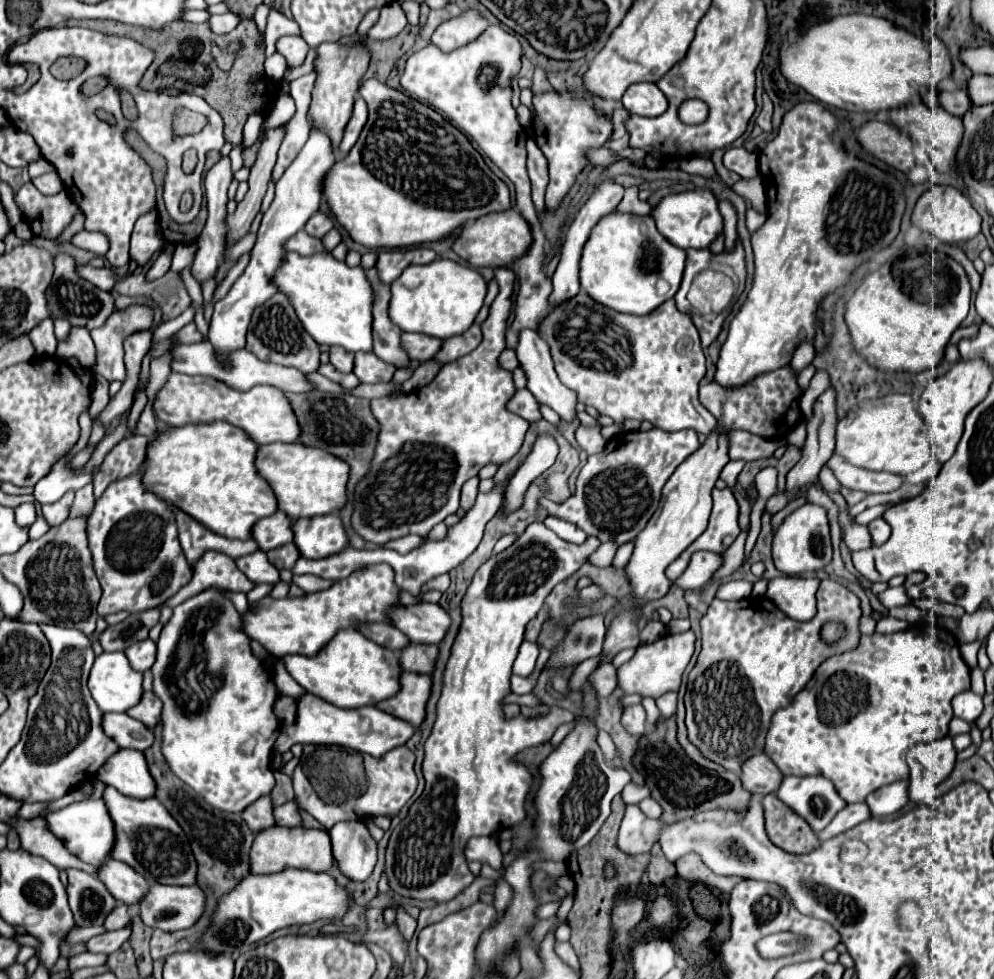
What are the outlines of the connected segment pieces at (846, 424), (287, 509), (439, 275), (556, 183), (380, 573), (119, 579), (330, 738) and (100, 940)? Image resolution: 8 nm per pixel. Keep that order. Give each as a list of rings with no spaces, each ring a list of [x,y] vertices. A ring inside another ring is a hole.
[[[888,394],[852,408],[838,422],[836,454],[844,456],[852,466],[900,476],[916,472],[932,458],[928,428],[908,394]]]
[[[302,442],[262,444],[256,452],[256,470],[272,486],[278,508],[292,520],[304,516],[324,516],[344,506],[348,464],[332,458],[332,454],[320,448],[304,446]]]
[[[438,258],[424,266],[408,266],[390,284],[390,320],[404,332],[424,332],[434,338],[450,338],[464,334],[482,308],[486,296],[486,280],[468,266],[460,266],[454,260]]]
[[[572,90],[534,94],[532,108],[536,114],[532,124],[532,130],[536,134],[534,140],[536,146],[542,150],[544,158],[548,160],[550,174],[550,184],[546,188],[546,208],[554,212],[574,186],[578,174],[590,164],[586,152],[590,148],[604,146],[612,138],[614,122],[594,108],[592,98],[576,98]]]
[[[378,564],[338,580],[328,590],[306,594],[302,598],[274,600],[264,596],[260,602],[250,604],[248,612],[240,616],[240,630],[250,640],[260,642],[274,658],[286,654],[314,656],[340,628],[354,628],[360,622],[388,622],[386,610],[400,604],[398,592],[400,588],[392,582],[392,568]]]
[[[140,472],[112,482],[102,498],[96,500],[88,518],[88,542],[102,586],[100,616],[122,610],[132,614],[162,606],[192,578],[178,542],[174,514],[166,502],[142,486]]]
[[[306,692],[296,700],[296,722],[290,726],[282,726],[276,740],[276,750],[280,748],[280,752],[286,752],[294,744],[338,744],[370,756],[384,756],[390,748],[406,744],[412,734],[414,726],[408,726],[408,722],[400,722],[400,718],[384,714],[376,706],[336,710],[336,706],[328,706],[328,702],[320,702],[320,698]]]
[[[118,930],[118,931],[106,931],[104,934],[95,936],[88,942],[88,950],[90,952],[102,952],[102,954],[112,954],[116,951],[116,948],[128,940],[132,934],[132,930]]]

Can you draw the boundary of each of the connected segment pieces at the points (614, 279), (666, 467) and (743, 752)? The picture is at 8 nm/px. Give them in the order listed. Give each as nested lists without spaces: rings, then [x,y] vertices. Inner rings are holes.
[[[610,212],[592,228],[580,256],[580,288],[586,290],[590,298],[596,302],[624,314],[648,314],[662,302],[670,300],[682,280],[686,264],[686,252],[678,246],[672,246],[658,230],[652,220],[652,216],[638,216],[638,214],[626,214],[626,212]]]
[[[652,428],[648,432],[624,434],[614,446],[606,444],[600,454],[588,456],[586,466],[576,478],[576,492],[566,502],[552,504],[542,498],[540,504],[548,514],[574,522],[588,536],[600,538],[600,542],[616,542],[618,546],[632,542],[656,512],[660,490],[666,480],[698,448],[700,442],[696,430],[666,432]]]
[[[824,578],[824,580],[820,582],[820,588],[818,588],[818,604],[816,604],[816,608],[818,608],[818,612],[816,612],[816,616],[814,616],[812,620],[808,620],[808,622],[798,622],[798,620],[788,618],[772,600],[768,600],[768,598],[764,598],[764,596],[762,596],[762,598],[750,596],[750,598],[740,600],[740,602],[726,602],[726,600],[718,600],[718,598],[716,598],[716,600],[708,606],[708,612],[706,612],[706,614],[702,616],[702,620],[700,620],[700,628],[702,628],[702,650],[700,650],[700,654],[698,654],[696,666],[694,666],[694,668],[690,670],[690,674],[688,674],[688,686],[686,686],[686,696],[684,696],[688,738],[690,738],[690,742],[692,742],[694,746],[700,748],[700,752],[702,752],[706,758],[710,758],[710,760],[722,764],[724,768],[728,768],[728,770],[732,770],[732,772],[740,770],[740,762],[744,762],[744,758],[750,758],[752,754],[760,754],[760,752],[764,750],[764,734],[768,732],[772,714],[774,714],[780,706],[786,706],[786,702],[792,700],[792,698],[798,694],[798,690],[802,690],[802,688],[806,686],[806,682],[812,678],[812,674],[816,672],[816,668],[820,666],[820,662],[824,662],[826,658],[830,658],[830,656],[834,656],[834,654],[842,654],[842,652],[846,652],[846,650],[850,650],[850,648],[854,648],[854,646],[858,644],[858,640],[860,640],[858,620],[860,620],[860,614],[862,614],[862,612],[860,612],[860,600],[858,600],[856,594],[852,594],[848,588],[844,588],[844,586],[838,584],[836,580]],[[818,620],[840,620],[840,622],[844,624],[844,628],[846,628],[844,636],[842,636],[838,642],[834,642],[834,644],[824,642],[822,638],[818,638]]]

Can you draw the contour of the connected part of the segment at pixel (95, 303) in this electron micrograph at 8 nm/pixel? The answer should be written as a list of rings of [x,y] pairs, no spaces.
[[[58,254],[54,258],[54,278],[48,286],[48,310],[52,318],[66,318],[72,326],[84,326],[88,330],[102,326],[108,320],[108,314],[114,312],[114,298],[110,292],[104,292],[92,286],[88,280],[82,280],[74,270],[74,260],[68,254]]]

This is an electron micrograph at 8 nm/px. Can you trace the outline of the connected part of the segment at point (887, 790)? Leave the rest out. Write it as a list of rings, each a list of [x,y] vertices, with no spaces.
[[[894,782],[892,786],[882,786],[880,790],[872,792],[866,802],[868,802],[868,810],[874,818],[880,816],[888,816],[894,814],[898,810],[904,808],[904,804],[908,802],[908,794],[904,794],[904,786],[908,786],[908,782]]]

